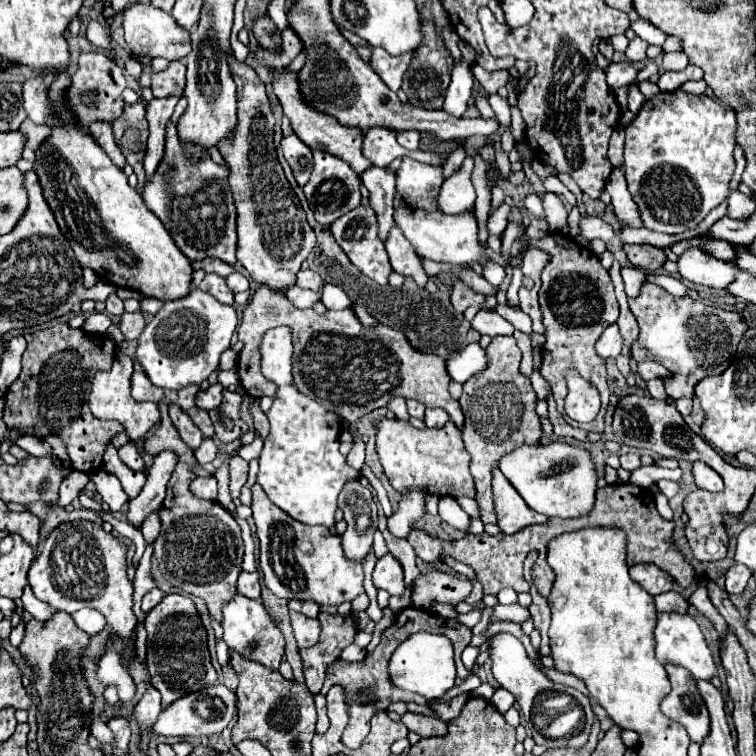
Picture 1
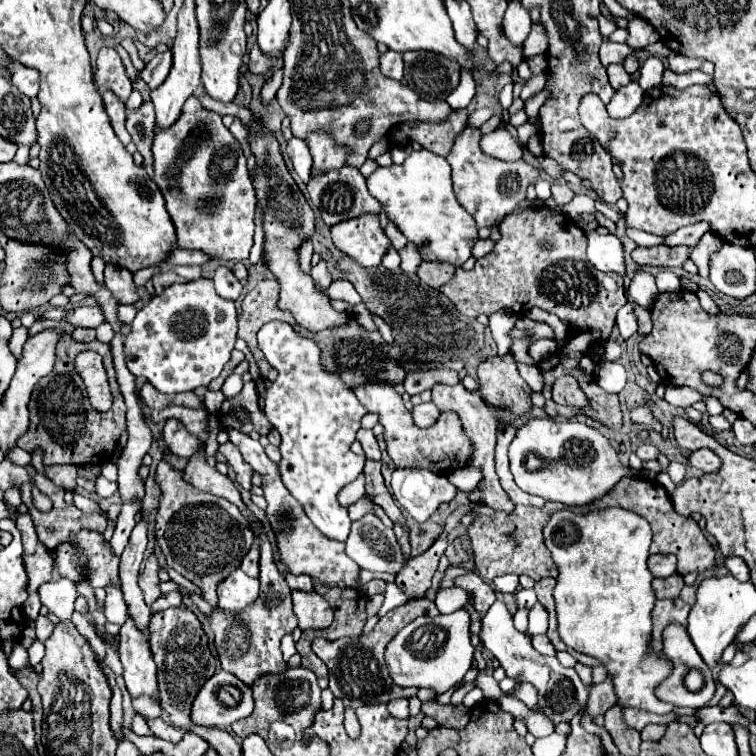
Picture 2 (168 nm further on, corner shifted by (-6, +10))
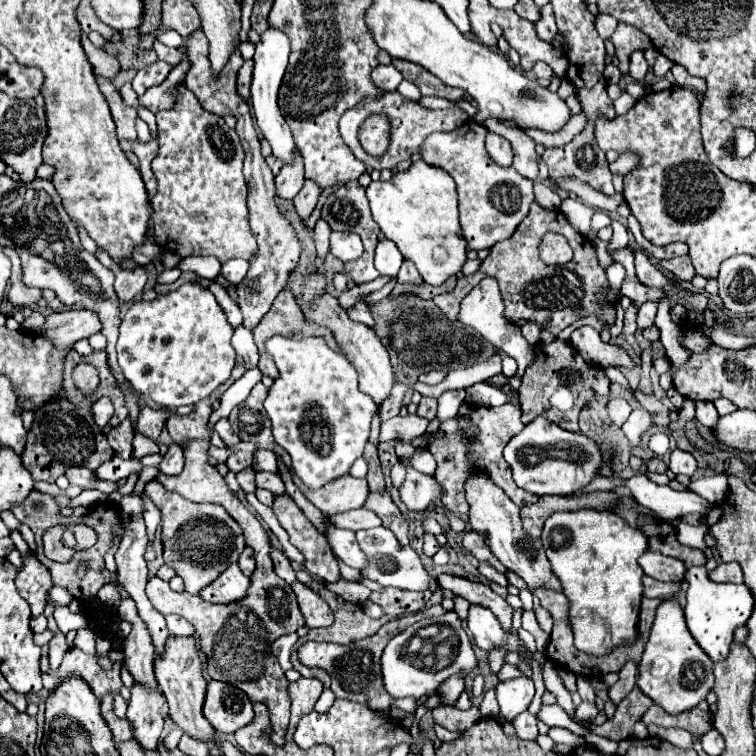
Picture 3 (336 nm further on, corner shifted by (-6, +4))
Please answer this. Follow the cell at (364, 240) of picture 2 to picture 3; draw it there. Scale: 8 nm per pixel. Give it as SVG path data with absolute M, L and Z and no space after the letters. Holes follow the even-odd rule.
M332 233L330 253L340 261L352 261L362 255L362 241L354 233Z

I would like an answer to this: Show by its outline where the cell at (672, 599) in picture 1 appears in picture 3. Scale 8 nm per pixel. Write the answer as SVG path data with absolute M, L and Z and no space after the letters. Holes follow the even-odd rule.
M648 575L642 577L642 585L644 585L644 597L660 597L660 595L676 595L680 585L676 583L662 583L656 579L650 579Z

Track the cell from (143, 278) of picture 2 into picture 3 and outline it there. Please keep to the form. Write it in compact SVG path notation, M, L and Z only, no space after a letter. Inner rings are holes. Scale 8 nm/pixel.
M190 256L177 265L181 272L194 272L203 279L214 280L220 274L221 263L214 256Z

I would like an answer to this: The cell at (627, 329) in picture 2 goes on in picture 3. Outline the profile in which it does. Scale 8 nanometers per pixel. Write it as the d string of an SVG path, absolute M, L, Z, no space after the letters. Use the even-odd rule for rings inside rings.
M654 301L644 303L644 305L640 307L640 311L638 311L638 327L640 327L640 329L650 327L650 325L654 323L654 319L656 319L656 311L658 311L658 305L656 305Z

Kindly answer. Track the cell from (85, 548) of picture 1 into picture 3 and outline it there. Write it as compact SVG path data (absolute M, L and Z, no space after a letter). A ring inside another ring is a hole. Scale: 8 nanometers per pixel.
M132 687L132 699L126 711L126 719L134 731L134 739L146 749L158 749L162 733L162 705L164 695L158 691L144 691L142 687Z

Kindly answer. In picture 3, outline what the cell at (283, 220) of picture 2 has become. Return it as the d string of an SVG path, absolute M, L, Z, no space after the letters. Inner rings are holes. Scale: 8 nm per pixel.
M324 295L324 299L316 299L316 303L312 303L310 307L304 307L300 303L300 307L302 307L302 311L304 311L304 315L306 315L308 321L324 325L324 327L328 327L334 333L334 339L338 341L342 353L346 355L346 359L358 371L360 391L364 391L366 395L370 395L380 405L390 395L390 391L394 387L394 373L392 373L388 351L384 349L384 345L380 343L380 339L376 337L376 333L370 327L352 321L346 315L346 309L342 309L342 305L338 303L338 299L332 297L332 295Z

